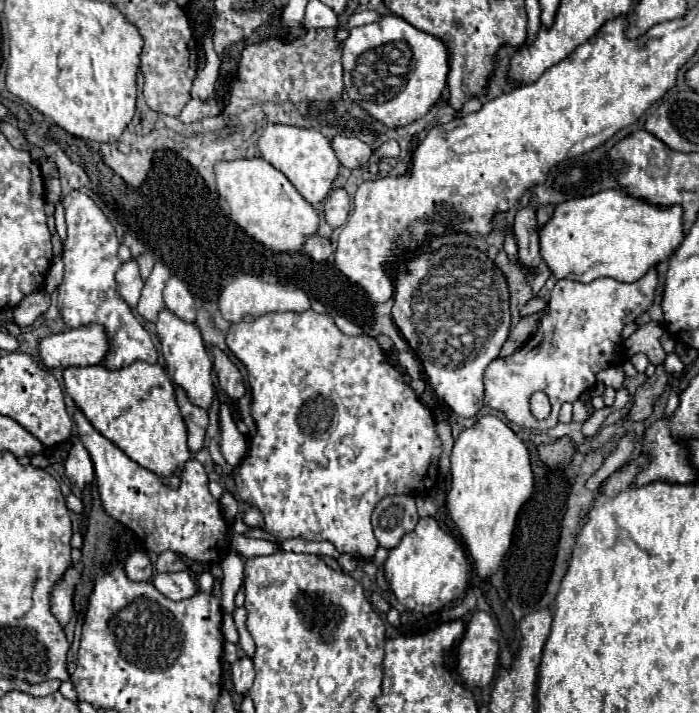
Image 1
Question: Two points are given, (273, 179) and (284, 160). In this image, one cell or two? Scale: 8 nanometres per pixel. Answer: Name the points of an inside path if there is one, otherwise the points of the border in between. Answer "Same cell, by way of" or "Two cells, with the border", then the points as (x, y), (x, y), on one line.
Two cells, with the border (261, 157), (269, 162), (273, 168), (277, 168), (279, 172), (285, 174), (289, 182), (297, 189), (297, 192), (309, 204), (317, 207)

